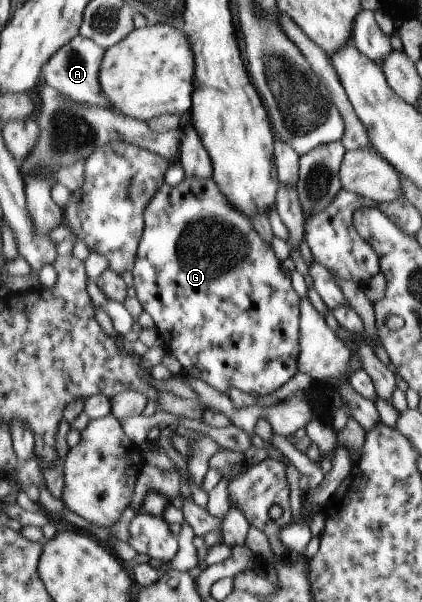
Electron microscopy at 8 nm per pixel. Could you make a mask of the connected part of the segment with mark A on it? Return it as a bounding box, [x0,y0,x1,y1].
[41,35,112,109]

